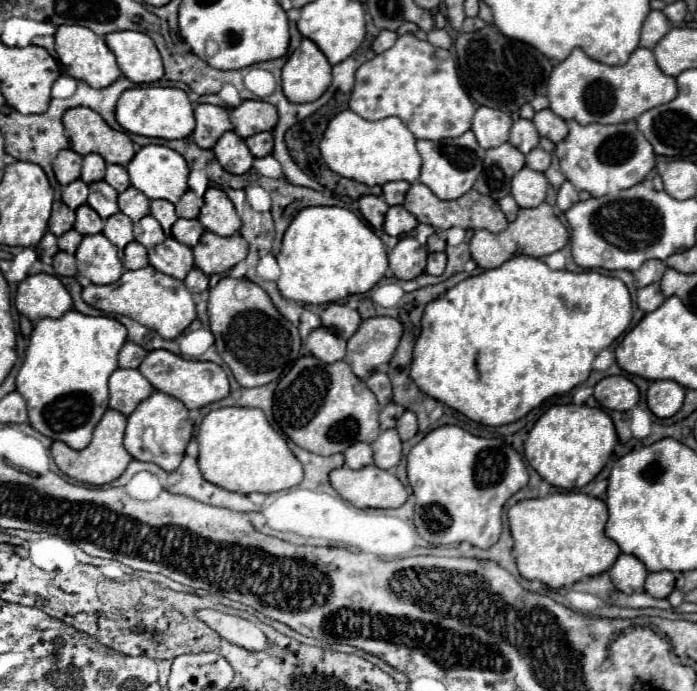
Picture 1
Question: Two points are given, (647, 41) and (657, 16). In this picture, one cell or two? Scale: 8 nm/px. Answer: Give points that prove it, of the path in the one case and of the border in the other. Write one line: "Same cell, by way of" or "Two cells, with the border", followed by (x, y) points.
Same cell, by way of (648, 29)

